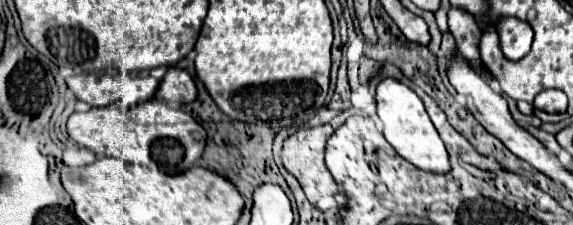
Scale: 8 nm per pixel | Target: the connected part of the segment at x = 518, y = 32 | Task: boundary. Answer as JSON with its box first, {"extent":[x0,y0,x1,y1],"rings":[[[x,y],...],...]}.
{"extent":[499,18,533,60],"rings":[[[505,18],[503,22],[499,22],[499,38],[501,38],[503,54],[507,54],[507,58],[511,58],[511,60],[519,60],[531,48],[533,30],[529,24],[525,24],[521,20]]]}

